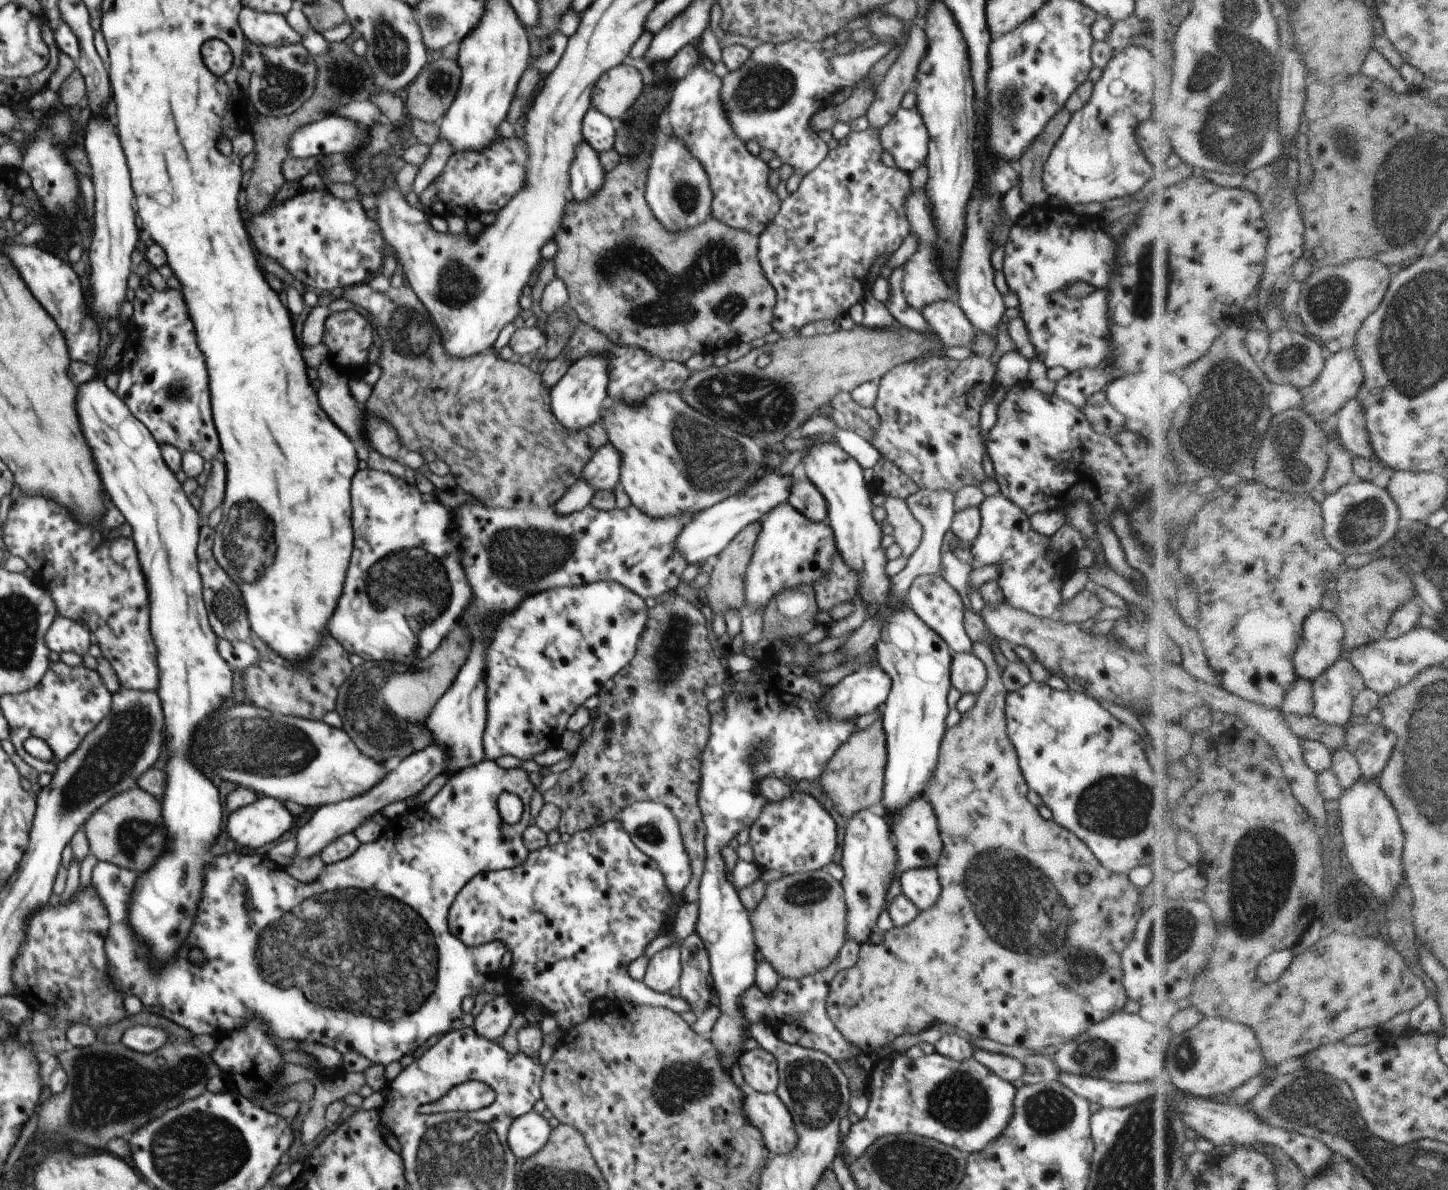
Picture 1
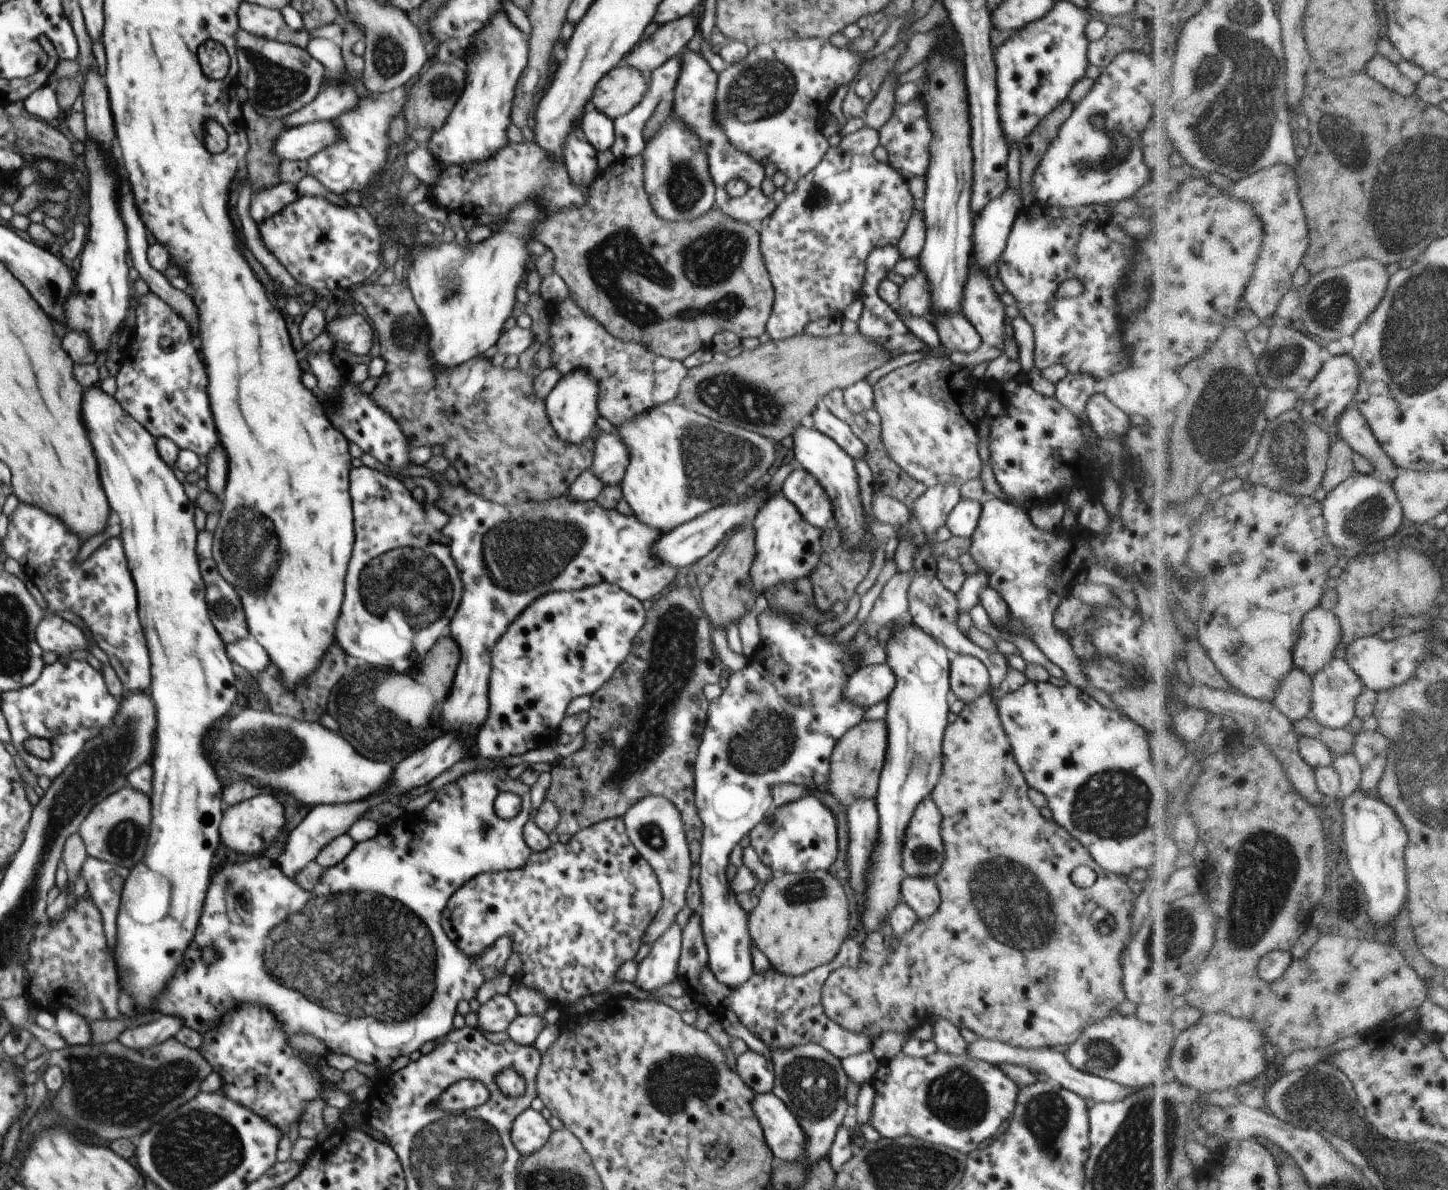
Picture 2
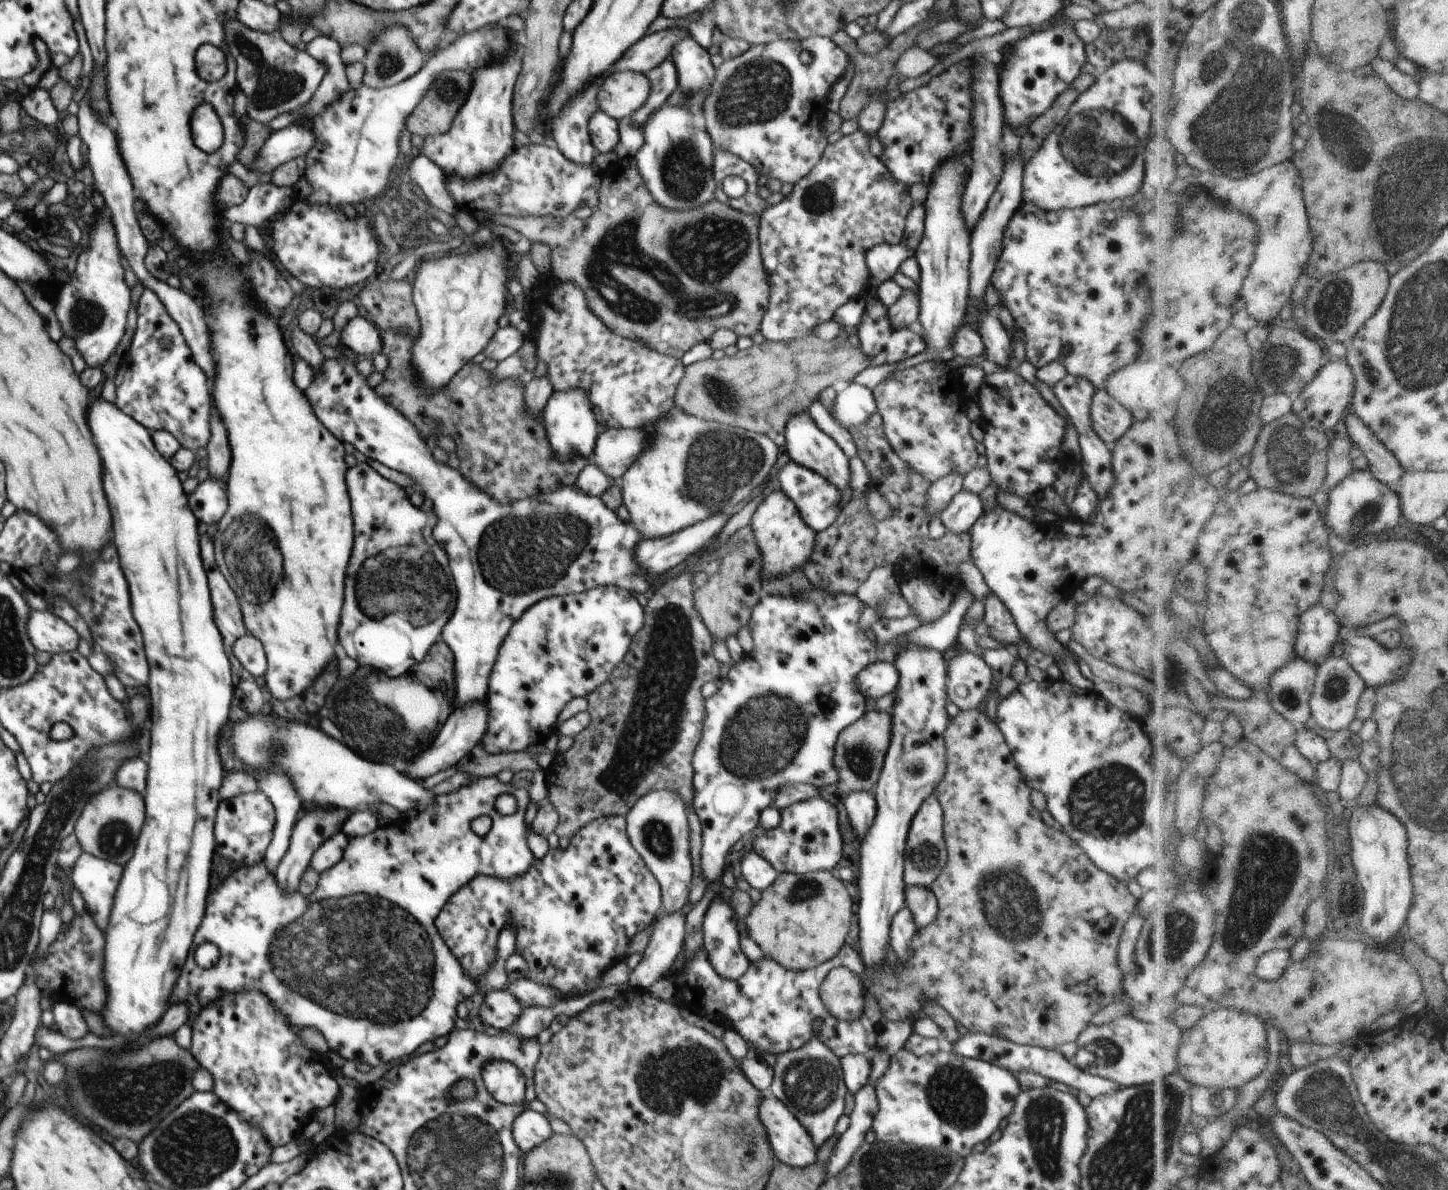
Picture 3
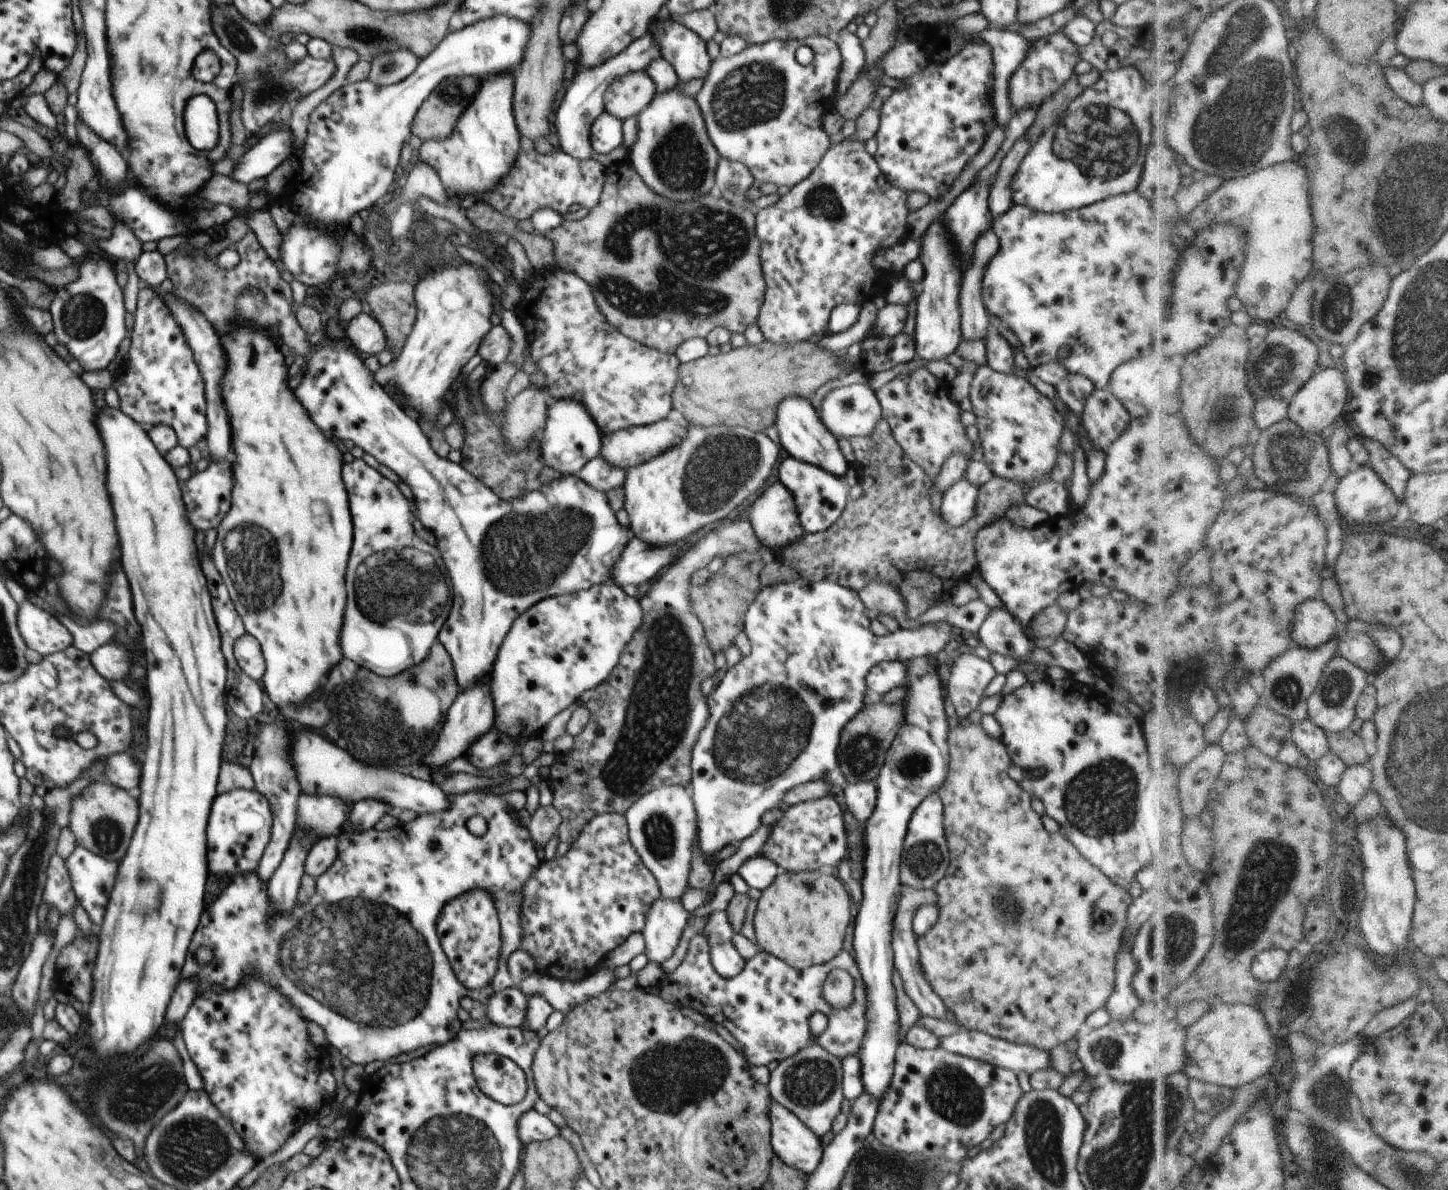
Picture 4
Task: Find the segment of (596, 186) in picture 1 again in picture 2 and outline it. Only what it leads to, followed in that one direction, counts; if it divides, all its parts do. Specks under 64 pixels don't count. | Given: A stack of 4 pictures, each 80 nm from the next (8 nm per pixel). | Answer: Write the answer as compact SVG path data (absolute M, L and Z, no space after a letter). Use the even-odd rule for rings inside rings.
M580 118L565 142L564 165L572 184L588 187L600 176L597 153L581 129Z

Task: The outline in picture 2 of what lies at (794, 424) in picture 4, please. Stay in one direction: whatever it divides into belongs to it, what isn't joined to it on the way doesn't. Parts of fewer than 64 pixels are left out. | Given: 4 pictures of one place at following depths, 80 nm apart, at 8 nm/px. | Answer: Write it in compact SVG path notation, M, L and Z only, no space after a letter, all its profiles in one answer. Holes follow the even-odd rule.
M800 424L794 439L794 456L798 466L809 472L825 490L832 503L832 524L837 526L843 538L843 546L854 552L864 549L869 543L868 520L864 515L864 508L860 500L860 486L858 485L858 473L856 464L843 448L840 448L832 438L819 433L816 429L807 428Z

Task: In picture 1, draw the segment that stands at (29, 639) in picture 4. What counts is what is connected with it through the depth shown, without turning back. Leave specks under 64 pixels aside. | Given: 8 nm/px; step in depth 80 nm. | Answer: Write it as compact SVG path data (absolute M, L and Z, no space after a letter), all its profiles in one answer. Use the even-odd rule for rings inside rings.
M58 615L48 629L45 641L52 652L75 652L83 657L95 641L90 637L90 631L86 626Z

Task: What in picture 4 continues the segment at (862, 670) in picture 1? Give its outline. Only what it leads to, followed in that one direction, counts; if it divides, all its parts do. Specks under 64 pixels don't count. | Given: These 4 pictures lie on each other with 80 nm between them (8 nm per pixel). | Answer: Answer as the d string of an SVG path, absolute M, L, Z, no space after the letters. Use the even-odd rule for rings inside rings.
M884 661L874 665L865 676L868 690L877 692L880 696L892 689L902 686L907 675L905 662Z

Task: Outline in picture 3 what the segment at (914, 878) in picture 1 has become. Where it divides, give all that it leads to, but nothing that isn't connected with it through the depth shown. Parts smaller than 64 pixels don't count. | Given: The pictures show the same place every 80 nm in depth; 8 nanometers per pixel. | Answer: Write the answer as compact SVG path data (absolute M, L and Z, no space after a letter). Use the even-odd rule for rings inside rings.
M912 885L905 892L905 906L912 911L918 929L929 925L937 917L938 901L931 888Z

